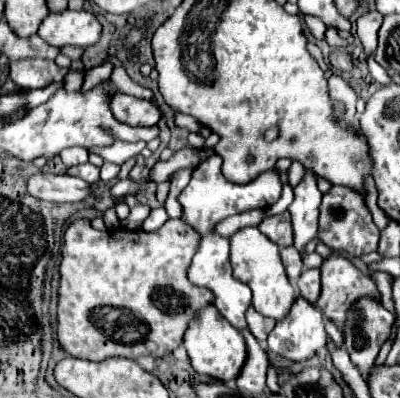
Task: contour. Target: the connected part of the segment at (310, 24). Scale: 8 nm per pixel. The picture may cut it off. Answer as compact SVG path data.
M304 18L304 24L308 28L308 32L316 38L316 40L324 40L324 32L326 32L326 26L322 22L318 22L318 18Z

